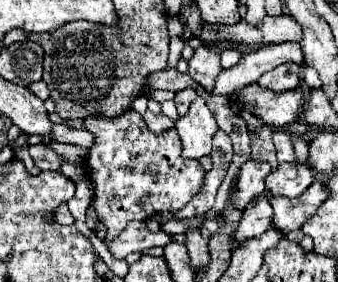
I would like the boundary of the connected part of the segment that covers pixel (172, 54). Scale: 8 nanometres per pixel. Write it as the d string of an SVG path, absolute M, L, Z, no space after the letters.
M176 37L171 38L170 40L167 65L175 68L177 67L177 61L181 58L181 46L183 45L183 42L176 39Z

